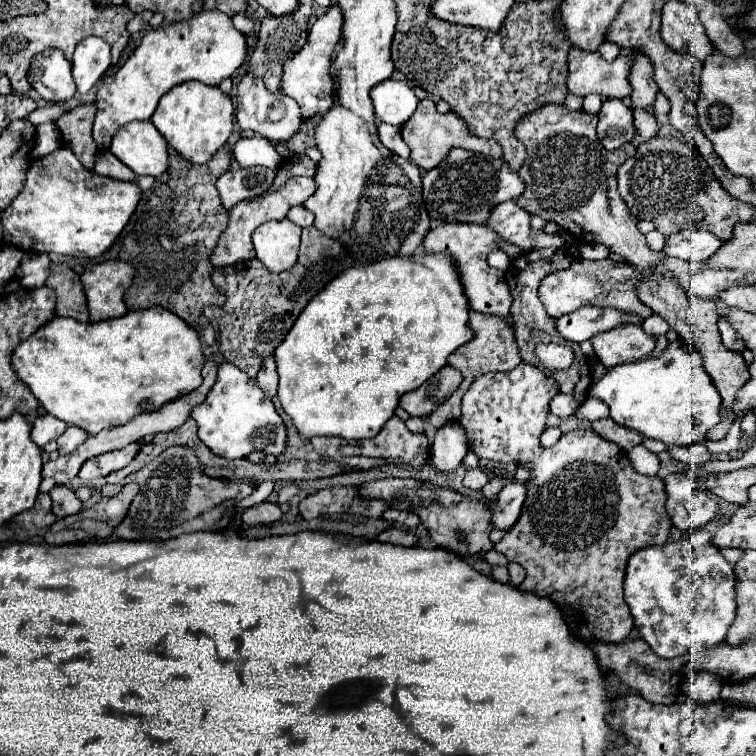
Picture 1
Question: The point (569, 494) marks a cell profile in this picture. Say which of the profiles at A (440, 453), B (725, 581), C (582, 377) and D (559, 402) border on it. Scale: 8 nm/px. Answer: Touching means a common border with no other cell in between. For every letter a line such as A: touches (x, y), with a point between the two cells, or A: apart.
A: touches (465, 434)
B: touches (624, 576)
C: touches (556, 383)
D: touches (550, 400)

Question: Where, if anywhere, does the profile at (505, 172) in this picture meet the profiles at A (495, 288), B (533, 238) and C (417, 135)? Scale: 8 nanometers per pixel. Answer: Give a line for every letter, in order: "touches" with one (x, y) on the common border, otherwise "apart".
A: touches (463, 222)
B: touches (495, 207)
C: touches (464, 149)

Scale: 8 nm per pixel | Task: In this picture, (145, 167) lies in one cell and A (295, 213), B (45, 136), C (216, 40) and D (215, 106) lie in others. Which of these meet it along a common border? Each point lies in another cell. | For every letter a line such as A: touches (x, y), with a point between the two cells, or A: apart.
A: apart
B: apart
C: touches (125, 125)
D: touches (160, 132)

